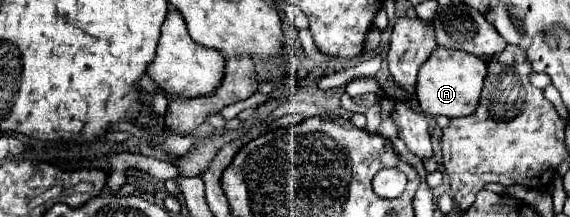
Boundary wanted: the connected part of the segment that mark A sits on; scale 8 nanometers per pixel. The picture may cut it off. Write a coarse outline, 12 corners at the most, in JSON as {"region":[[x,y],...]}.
{"region":[[436,47],[418,71],[424,113],[474,113],[486,63]]}

